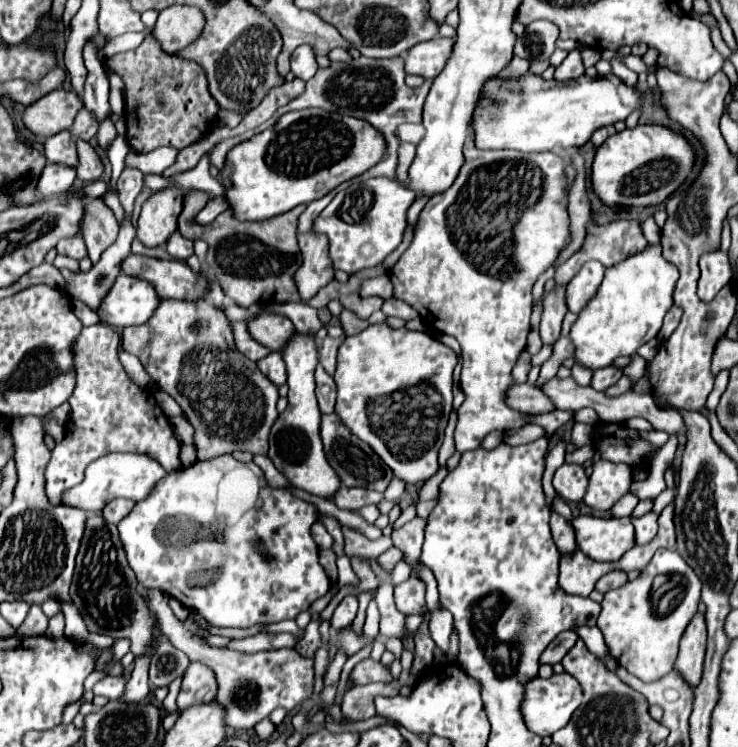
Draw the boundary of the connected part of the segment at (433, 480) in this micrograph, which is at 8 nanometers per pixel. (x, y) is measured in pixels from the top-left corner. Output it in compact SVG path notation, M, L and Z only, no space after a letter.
M440 467L440 471L424 483L424 487L422 487L420 493L418 493L418 499L420 499L420 501L430 501L430 499L438 497L438 487L440 487L440 483L442 483L442 479L444 479L446 475L448 475L448 467Z

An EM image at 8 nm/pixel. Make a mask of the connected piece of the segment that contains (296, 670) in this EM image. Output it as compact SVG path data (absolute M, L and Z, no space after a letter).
M144 589L142 595L146 597L150 613L158 619L158 627L162 635L180 651L184 651L190 661L200 661L208 665L218 683L218 693L214 697L216 703L224 707L224 721L228 727L236 731L248 731L258 721L268 717L274 709L284 707L288 711L300 707L300 703L312 697L312 683L314 683L314 661L302 657L296 649L274 649L274 651L260 651L260 653L240 653L230 649L218 649L206 645L206 641L188 631L170 611L168 597L158 589Z

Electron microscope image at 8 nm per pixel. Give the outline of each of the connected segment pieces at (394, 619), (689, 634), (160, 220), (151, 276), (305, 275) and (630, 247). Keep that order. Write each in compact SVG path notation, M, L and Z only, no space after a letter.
M370 559L374 573L378 575L380 587L376 593L376 605L380 611L380 635L382 637L398 637L400 641L404 641L406 637L416 637L418 631L408 631L406 627L406 615L400 613L394 605L394 595L392 595L392 583L388 579L388 575L376 565L374 559Z
M696 615L680 639L680 653L674 665L674 671L684 675L684 681L690 685L690 689L696 689L696 685L700 683L704 653L706 653L706 619L702 615Z
M168 187L154 193L142 207L138 217L136 239L144 247L160 247L176 231L176 219L182 211L182 191Z
M130 253L122 265L124 275L148 281L162 299L202 299L206 297L206 279L194 275L182 261L162 261Z
M314 231L298 233L298 245L304 263L296 271L294 279L302 301L306 303L316 295L318 289L322 289L334 279L334 269L332 269L332 259L328 255L328 237L324 237L322 233Z
M632 219L632 221L612 221L612 223L606 223L606 225L594 225L594 223L588 223L588 229L586 229L586 239L584 239L584 245L580 251L576 251L564 265L560 265L556 269L556 281L558 283L568 283L582 267L582 263L590 261L590 259L596 259L600 261L602 265L606 267L612 267L640 251L644 251L648 247L648 241L646 237L642 235L642 227L640 227L640 221Z

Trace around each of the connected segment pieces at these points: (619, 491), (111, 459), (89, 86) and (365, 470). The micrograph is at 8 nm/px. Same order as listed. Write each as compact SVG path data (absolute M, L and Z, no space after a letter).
M598 461L588 481L584 503L596 511L608 511L632 483L632 469L622 463Z
M110 453L104 455L96 461L92 461L86 467L86 475L84 481L72 489L66 489L62 493L62 505L68 507L78 507L84 511L102 511L102 507L116 499L116 497L124 497L124 499L132 499L132 501L142 501L148 497L148 493L152 491L152 487L166 475L166 471L150 457L146 455L134 455L134 453Z
M92 43L84 45L84 63L88 69L86 85L84 85L84 105L86 109L96 117L98 123L102 123L110 113L108 103L108 79L104 75L102 63L96 57L96 47Z
M324 415L322 417L322 441L324 441L324 453L328 457L328 463L332 465L332 469L338 473L342 485L346 487L364 487L364 489L374 489L384 493L390 479L394 477L392 469L388 469L388 465L384 465L384 461L380 461L380 457L370 449L370 445L366 445L364 441L360 441L356 435L352 435L346 425L338 419L338 415Z

